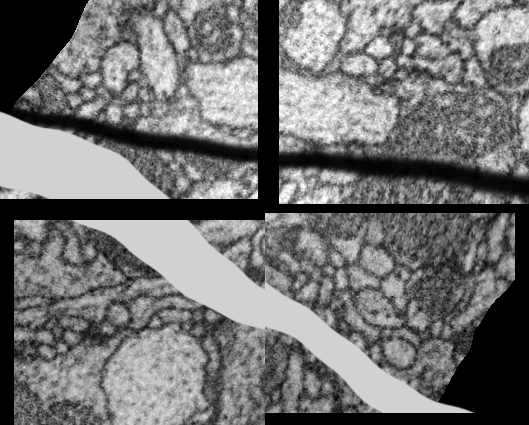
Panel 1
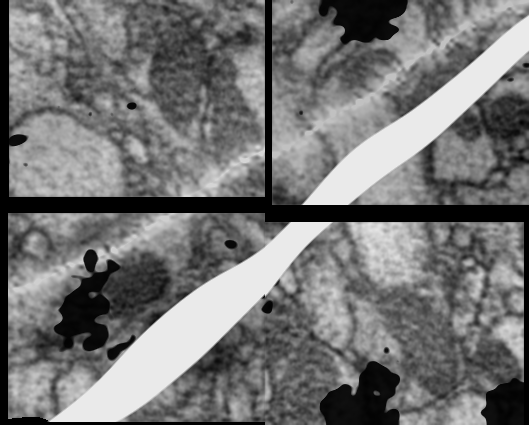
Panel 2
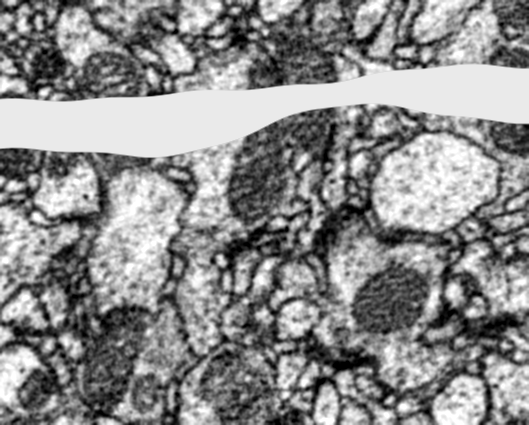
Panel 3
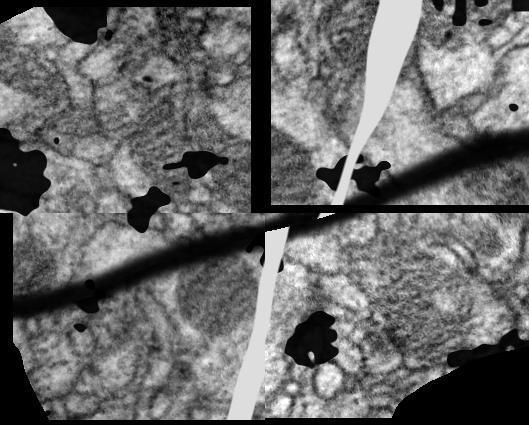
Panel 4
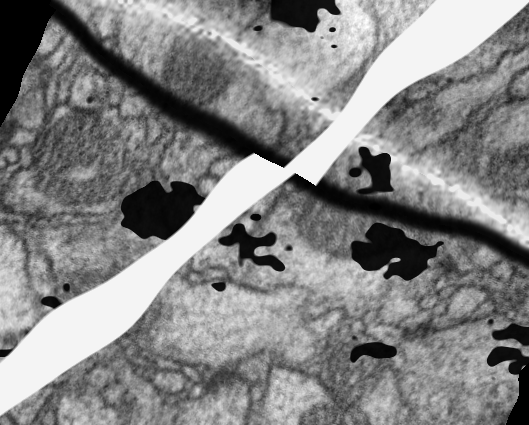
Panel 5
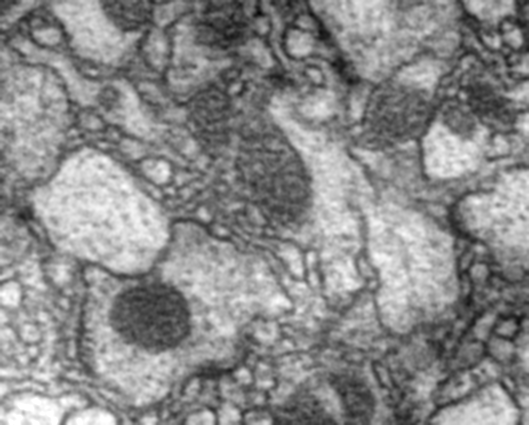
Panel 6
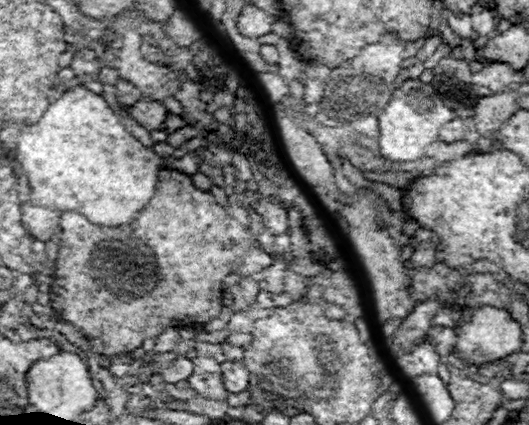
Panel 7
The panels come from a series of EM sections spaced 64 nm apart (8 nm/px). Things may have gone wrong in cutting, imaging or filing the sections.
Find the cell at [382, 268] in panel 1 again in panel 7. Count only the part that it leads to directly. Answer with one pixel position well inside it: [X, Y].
[239, 340]

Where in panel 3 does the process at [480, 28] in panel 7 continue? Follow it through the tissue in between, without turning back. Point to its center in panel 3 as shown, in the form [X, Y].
[1, 23]

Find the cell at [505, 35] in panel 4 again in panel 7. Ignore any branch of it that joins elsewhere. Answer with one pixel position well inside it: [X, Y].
[449, 133]

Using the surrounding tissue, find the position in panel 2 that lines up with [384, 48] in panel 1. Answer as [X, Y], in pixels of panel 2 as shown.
[462, 242]

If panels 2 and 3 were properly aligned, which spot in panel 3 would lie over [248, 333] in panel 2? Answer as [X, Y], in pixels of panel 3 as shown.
[306, 334]

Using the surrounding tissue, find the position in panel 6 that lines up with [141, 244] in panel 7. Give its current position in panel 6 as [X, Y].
[167, 292]

